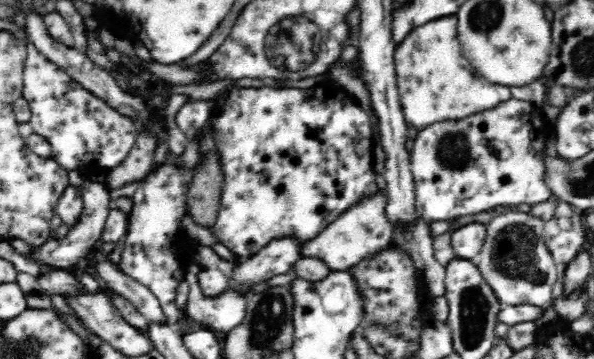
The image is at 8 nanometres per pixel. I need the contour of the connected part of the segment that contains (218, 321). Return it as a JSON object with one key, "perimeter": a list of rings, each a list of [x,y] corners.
{"perimeter":[[[189,274],[189,293],[180,318],[189,318],[202,328],[228,332],[239,326],[246,315],[248,296],[234,288],[227,288],[219,296],[203,295],[198,277]]]}

